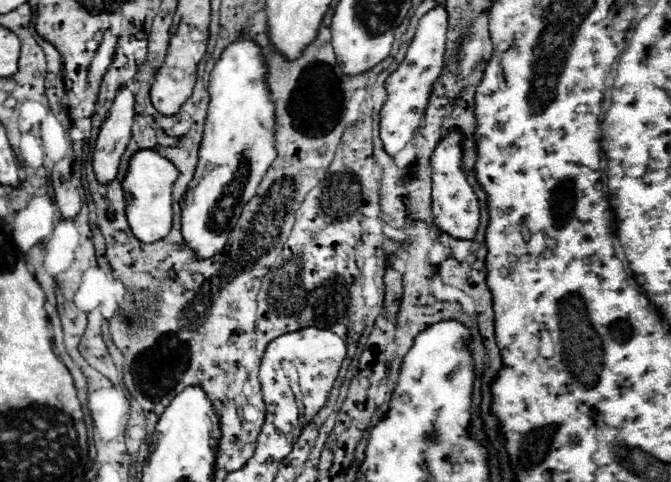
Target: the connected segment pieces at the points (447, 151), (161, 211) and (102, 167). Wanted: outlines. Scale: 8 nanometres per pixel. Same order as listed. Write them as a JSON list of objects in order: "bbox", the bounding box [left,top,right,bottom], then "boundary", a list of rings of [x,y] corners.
[{"bbox":[431,130,479,240],"boundary":[[[451,130],[451,134],[437,144],[431,156],[431,168],[433,168],[433,208],[431,210],[433,210],[435,226],[441,232],[459,240],[473,240],[479,226],[479,202],[461,170],[461,138],[463,134],[459,130]]]},{"bbox":[123,148,177,242],"boundary":[[[145,148],[137,150],[129,158],[129,168],[123,180],[123,192],[127,202],[127,220],[131,226],[131,232],[141,242],[155,242],[169,234],[171,230],[171,186],[177,180],[177,168],[171,164],[165,156],[161,156],[157,150]]]},{"bbox":[93,86,133,182],"boundary":[[[123,86],[113,104],[107,120],[99,128],[99,136],[95,142],[93,152],[93,168],[99,182],[109,182],[115,178],[119,160],[129,144],[131,138],[131,124],[133,124],[133,92],[129,86]]]}]

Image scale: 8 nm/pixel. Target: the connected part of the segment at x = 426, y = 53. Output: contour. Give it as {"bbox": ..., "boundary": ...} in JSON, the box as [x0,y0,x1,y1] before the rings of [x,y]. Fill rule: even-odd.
{"bbox":[381,4,447,156],"boundary":[[[439,4],[419,20],[415,38],[411,40],[411,44],[407,48],[405,60],[387,78],[387,86],[385,86],[387,102],[381,108],[381,140],[383,140],[387,154],[391,154],[391,156],[395,156],[399,150],[403,150],[419,128],[419,122],[427,108],[427,100],[431,96],[431,88],[443,70],[445,34],[447,34],[447,10],[445,10],[445,4]]]}

